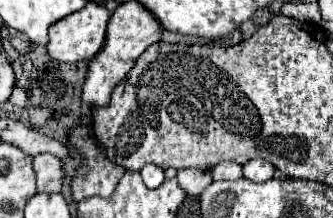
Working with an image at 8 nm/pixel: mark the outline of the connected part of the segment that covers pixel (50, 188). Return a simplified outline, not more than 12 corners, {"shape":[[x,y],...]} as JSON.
{"shape":[[53,154],[33,162],[37,192],[61,192],[63,162]]}

